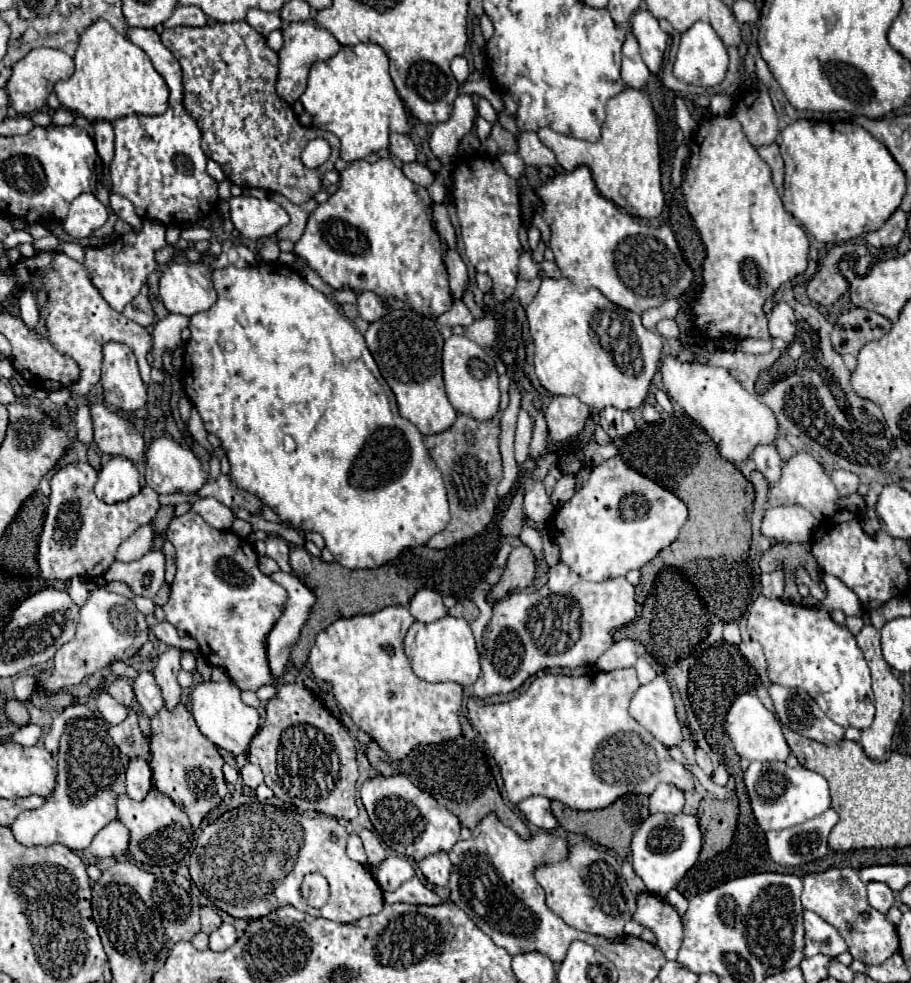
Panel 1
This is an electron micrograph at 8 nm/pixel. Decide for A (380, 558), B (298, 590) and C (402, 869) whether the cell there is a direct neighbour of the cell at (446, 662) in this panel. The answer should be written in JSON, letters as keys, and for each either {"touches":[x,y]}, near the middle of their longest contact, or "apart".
{"A":"apart","B":"apart","C":"apart"}

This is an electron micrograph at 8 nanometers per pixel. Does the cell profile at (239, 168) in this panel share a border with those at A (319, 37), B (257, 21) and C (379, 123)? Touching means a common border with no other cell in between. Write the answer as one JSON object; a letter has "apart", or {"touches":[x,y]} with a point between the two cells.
{"A":{"touches":[276,81]},"B":{"touches":[254,29]},"C":{"touches":[331,133]}}

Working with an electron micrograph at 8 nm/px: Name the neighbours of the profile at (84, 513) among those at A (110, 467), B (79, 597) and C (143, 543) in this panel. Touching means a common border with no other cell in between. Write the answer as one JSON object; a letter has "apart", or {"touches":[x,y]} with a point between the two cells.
{"A":{"touches":[105,501]},"B":{"touches":[78,577]},"C":{"touches":[128,537]}}

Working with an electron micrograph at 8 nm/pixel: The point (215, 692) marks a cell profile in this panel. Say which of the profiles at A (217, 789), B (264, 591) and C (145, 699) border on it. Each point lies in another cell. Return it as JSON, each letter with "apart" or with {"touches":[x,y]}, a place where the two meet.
{"A":{"touches":[201,732]},"B":{"touches":[235,685]},"C":"apart"}

